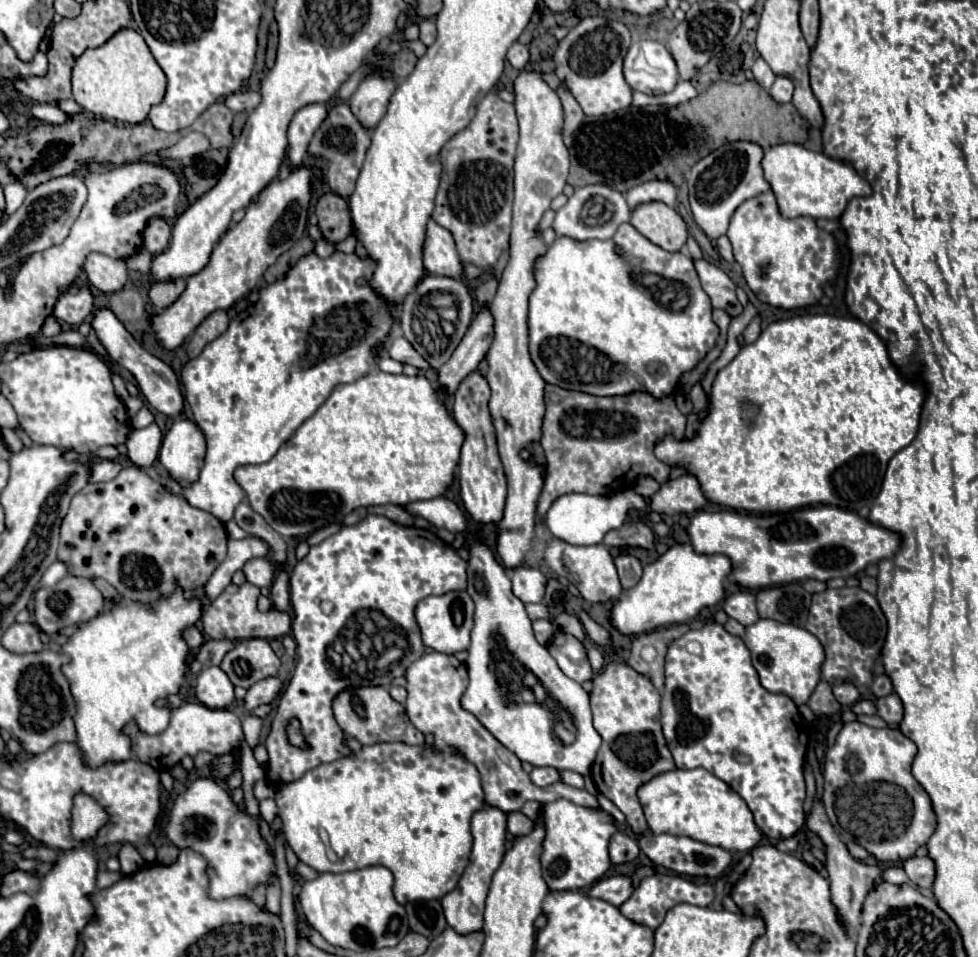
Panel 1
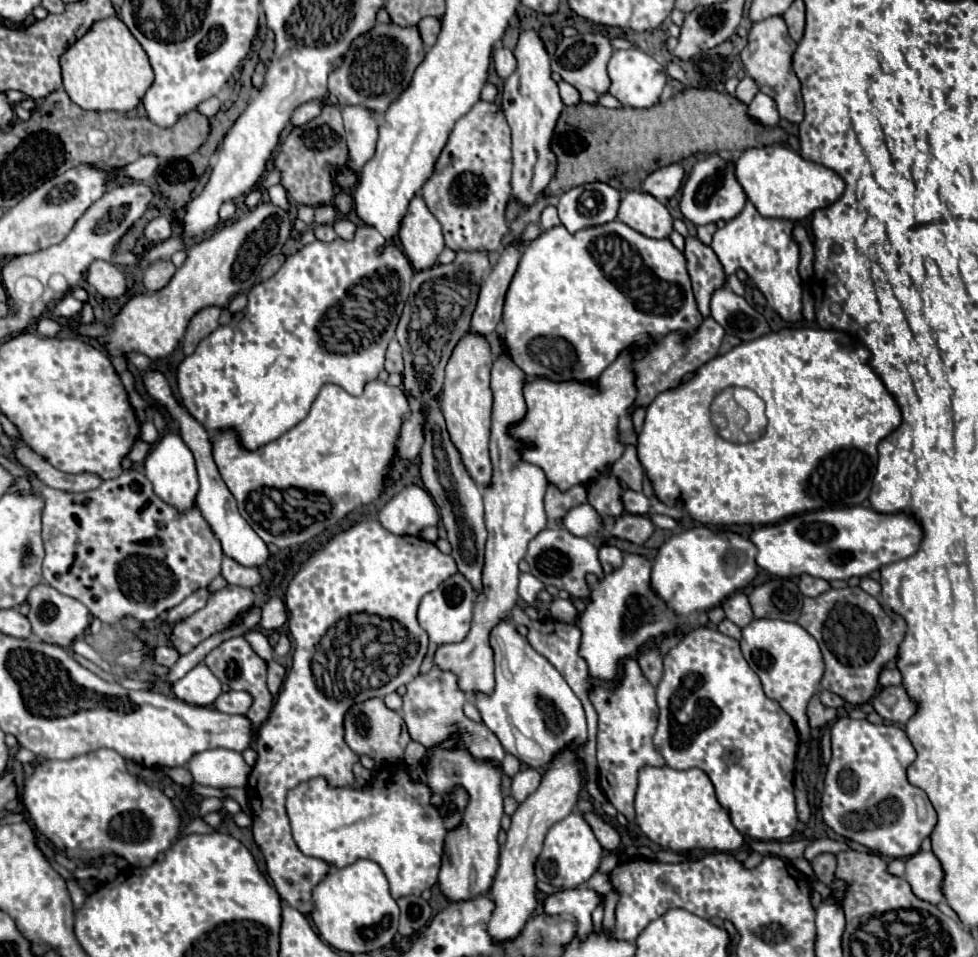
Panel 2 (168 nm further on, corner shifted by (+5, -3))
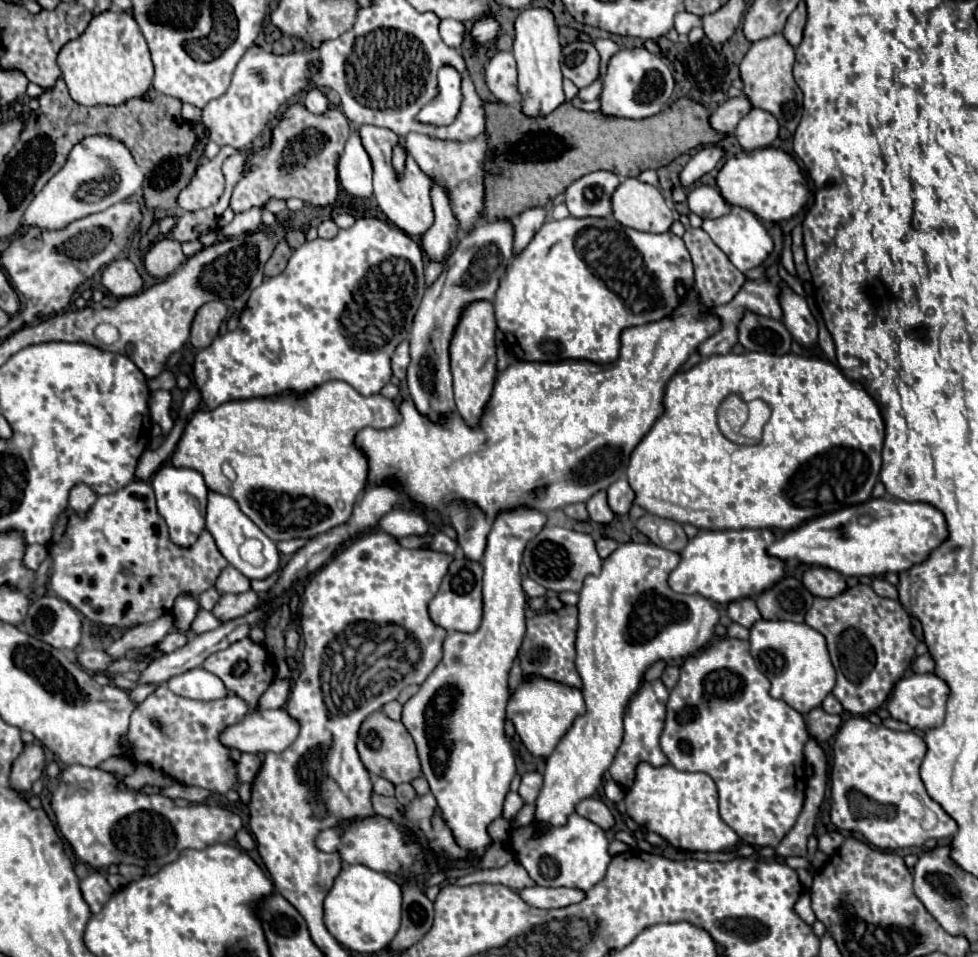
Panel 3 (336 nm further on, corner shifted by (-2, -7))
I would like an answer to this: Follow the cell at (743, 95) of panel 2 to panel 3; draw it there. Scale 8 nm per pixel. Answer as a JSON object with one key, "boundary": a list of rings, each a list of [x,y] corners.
{"boundary":[[[746,95],[740,97],[732,97],[728,99],[724,105],[720,105],[712,115],[710,115],[710,123],[714,125],[716,131],[720,133],[732,133],[738,125],[738,121],[752,109],[752,103]]]}

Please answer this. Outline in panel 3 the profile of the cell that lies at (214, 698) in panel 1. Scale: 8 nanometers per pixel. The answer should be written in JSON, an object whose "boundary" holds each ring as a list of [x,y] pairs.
{"boundary":[[[204,667],[190,669],[182,675],[176,675],[168,681],[168,689],[180,697],[196,699],[196,701],[212,701],[226,697],[226,687],[214,673],[206,671]]]}

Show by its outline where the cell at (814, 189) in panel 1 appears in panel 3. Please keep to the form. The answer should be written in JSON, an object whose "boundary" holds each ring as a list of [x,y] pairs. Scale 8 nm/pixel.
{"boundary":[[[766,147],[756,151],[742,151],[726,161],[722,171],[716,177],[718,189],[730,205],[744,207],[752,211],[762,221],[786,221],[796,217],[804,205],[812,199],[814,187],[802,175],[802,169],[782,149]]]}

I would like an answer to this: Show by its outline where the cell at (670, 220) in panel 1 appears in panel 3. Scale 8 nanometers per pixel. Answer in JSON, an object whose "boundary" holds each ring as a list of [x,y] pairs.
{"boundary":[[[624,179],[612,197],[614,219],[624,227],[646,233],[670,231],[674,219],[658,187],[642,183],[640,179]]]}

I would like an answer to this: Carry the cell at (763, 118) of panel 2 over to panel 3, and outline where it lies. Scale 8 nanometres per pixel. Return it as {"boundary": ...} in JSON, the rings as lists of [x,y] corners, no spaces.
{"boundary":[[[752,109],[736,127],[736,139],[742,145],[744,151],[754,151],[772,145],[772,141],[778,137],[778,119],[764,111],[764,109]]]}

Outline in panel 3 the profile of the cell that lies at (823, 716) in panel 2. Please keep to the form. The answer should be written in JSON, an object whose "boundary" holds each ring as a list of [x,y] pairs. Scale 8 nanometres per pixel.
{"boundary":[[[816,707],[808,713],[806,723],[808,723],[810,735],[814,735],[818,741],[828,741],[838,731],[842,719],[840,715],[830,715],[822,707]]]}

